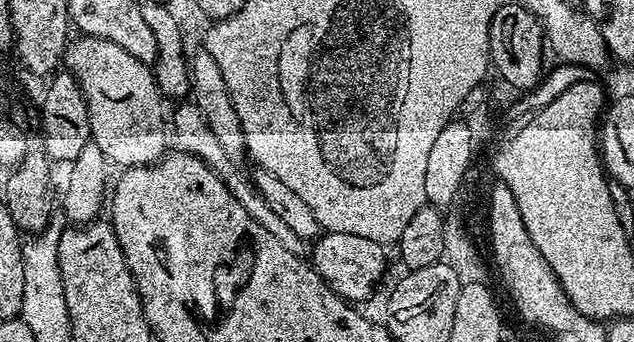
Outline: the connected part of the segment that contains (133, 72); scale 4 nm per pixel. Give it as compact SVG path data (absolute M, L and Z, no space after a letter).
M83 35L69 40L62 58L62 65L67 72L71 73L72 78L78 83L78 87L82 91L84 96L84 102L86 103L86 111L88 112L88 122L90 123L90 131L92 136L90 138L93 143L102 150L102 155L113 166L120 165L124 169L133 169L135 165L153 165L156 161L159 161L166 152L166 146L164 146L164 105L161 93L156 85L156 77L153 70L149 68L145 62L134 59L134 55L130 55L130 51L122 51L122 47L118 47L118 43L110 43L106 39L98 39L97 37L86 37Z

